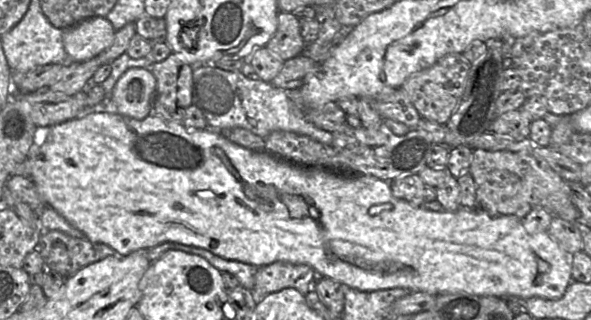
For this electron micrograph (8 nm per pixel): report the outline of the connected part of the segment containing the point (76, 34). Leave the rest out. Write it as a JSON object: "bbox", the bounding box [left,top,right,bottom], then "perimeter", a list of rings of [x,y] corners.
{"bbox":[63,17,115,62],"perimeter":[[[93,17],[63,30],[63,46],[71,61],[84,62],[109,48],[115,33],[106,17]]]}

